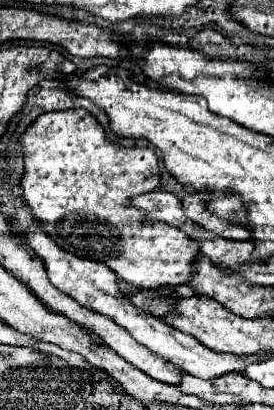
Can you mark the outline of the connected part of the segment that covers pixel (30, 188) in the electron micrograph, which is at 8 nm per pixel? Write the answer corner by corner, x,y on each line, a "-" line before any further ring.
83,108
41,114
19,138
23,144
25,172
21,176
23,200
41,220
49,238
63,250
105,262
119,280
137,288
187,284
193,272
191,262
199,256
199,246
189,236
165,222
145,222
145,214
127,204
129,198
151,192
159,186
159,162
151,148
123,148
103,136
103,126

